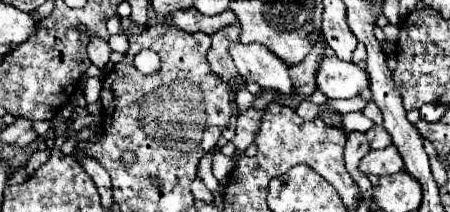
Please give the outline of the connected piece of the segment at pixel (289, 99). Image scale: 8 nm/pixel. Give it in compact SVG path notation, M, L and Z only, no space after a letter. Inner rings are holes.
M317 41L315 47L311 49L311 53L303 59L303 63L299 63L299 65L295 65L295 67L289 67L289 71L291 71L291 81L293 81L295 91L291 91L291 95L279 93L277 99L275 99L275 103L295 109L305 97L309 97L309 95L315 91L315 73L317 73L319 63L323 61L321 51L323 51L323 43Z

